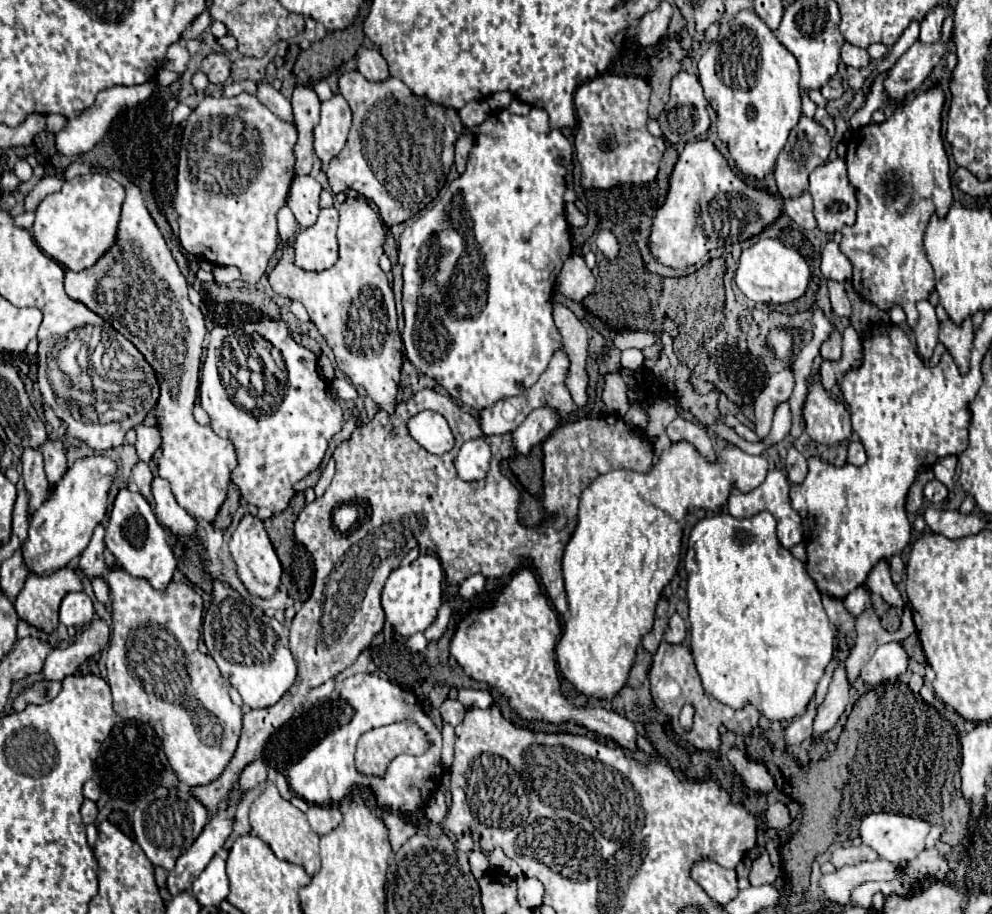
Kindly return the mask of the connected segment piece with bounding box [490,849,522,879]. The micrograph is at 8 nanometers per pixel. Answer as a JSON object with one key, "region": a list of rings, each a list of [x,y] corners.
{"region":[[[494,849],[494,851],[490,853],[490,863],[492,863],[496,869],[504,871],[504,873],[506,873],[508,877],[512,877],[512,879],[522,877],[522,869],[520,869],[512,859],[508,859],[508,857],[502,853],[502,849]]]}

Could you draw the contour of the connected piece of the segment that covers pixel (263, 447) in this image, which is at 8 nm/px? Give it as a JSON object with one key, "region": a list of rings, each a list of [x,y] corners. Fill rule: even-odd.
{"region":[[[266,319],[264,339],[280,349],[288,371],[288,393],[278,411],[272,417],[252,417],[238,409],[228,399],[220,381],[218,365],[206,363],[202,365],[200,375],[200,405],[208,413],[214,433],[230,439],[236,449],[238,467],[232,471],[232,483],[238,485],[240,497],[256,507],[268,507],[272,513],[280,513],[294,497],[294,483],[320,467],[328,441],[342,429],[344,419],[338,397],[318,373],[318,357],[290,337],[288,325],[284,321]]]}

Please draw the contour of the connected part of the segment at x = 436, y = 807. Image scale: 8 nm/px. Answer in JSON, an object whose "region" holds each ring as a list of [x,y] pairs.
{"region":[[[436,789],[432,793],[432,797],[428,799],[428,803],[424,805],[424,815],[428,821],[432,823],[440,823],[448,813],[448,803],[446,803],[446,795],[442,793],[442,789]]]}

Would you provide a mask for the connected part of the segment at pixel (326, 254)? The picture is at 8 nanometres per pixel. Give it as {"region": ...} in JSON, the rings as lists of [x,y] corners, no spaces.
{"region":[[[328,207],[322,209],[318,221],[302,229],[294,239],[294,263],[304,271],[324,271],[332,267],[338,259],[338,243],[336,243],[336,225],[338,225],[338,209]]]}

